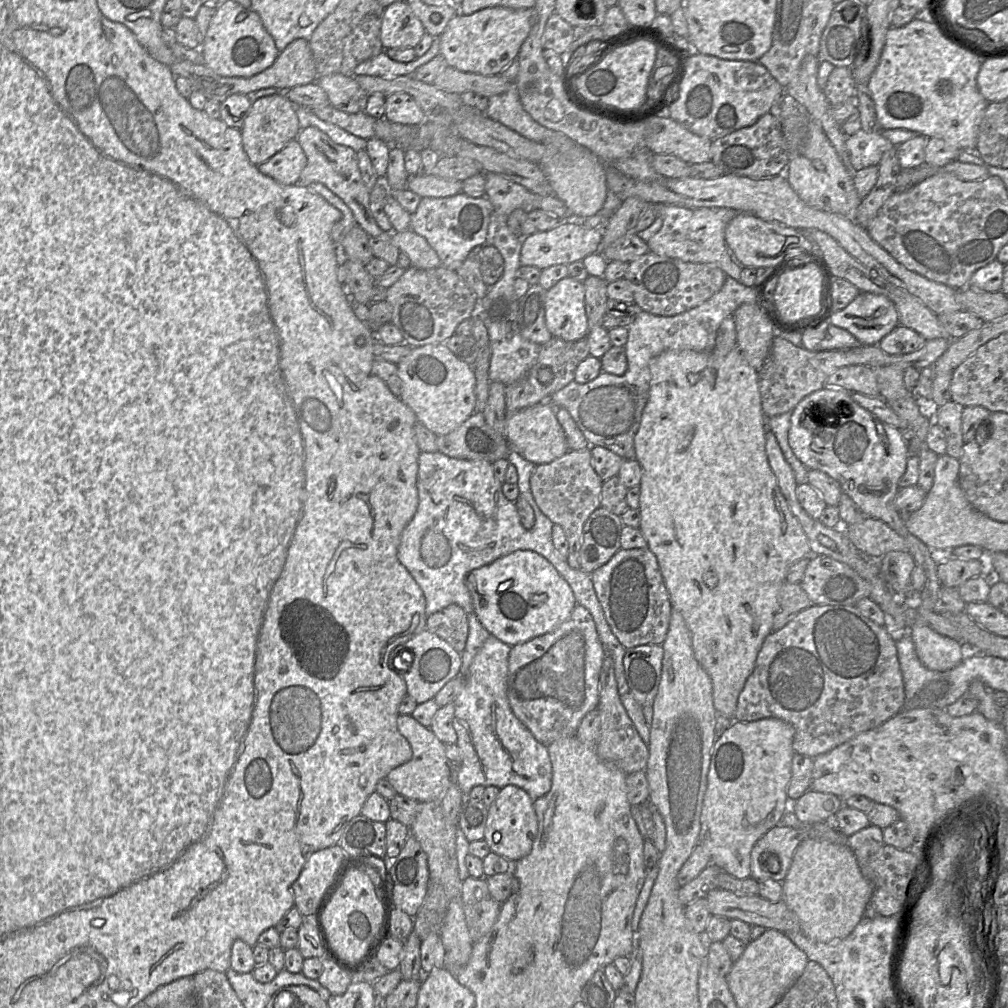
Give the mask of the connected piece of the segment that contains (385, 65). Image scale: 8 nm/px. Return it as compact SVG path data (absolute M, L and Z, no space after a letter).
M434 39L430 48L420 57L402 63L390 59L385 51L377 56L367 59L358 64L352 75L368 75L379 77L395 77L401 75L411 75L419 66L429 62L439 54L439 39Z

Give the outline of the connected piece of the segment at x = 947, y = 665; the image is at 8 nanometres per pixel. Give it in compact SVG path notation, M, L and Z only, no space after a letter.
M913 624L909 629L909 635L919 660L930 670L950 670L968 653L968 648L962 642L941 635L923 624Z

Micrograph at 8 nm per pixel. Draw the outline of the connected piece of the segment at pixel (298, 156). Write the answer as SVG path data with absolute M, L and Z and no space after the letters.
M296 139L289 141L278 153L264 163L258 170L283 185L299 183L300 174L307 164L307 157Z

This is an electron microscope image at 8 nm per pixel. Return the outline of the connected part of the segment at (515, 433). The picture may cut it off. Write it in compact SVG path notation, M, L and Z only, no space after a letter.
M541 402L507 415L504 436L510 449L535 465L550 463L569 451L565 432L556 416L556 408L549 402Z

